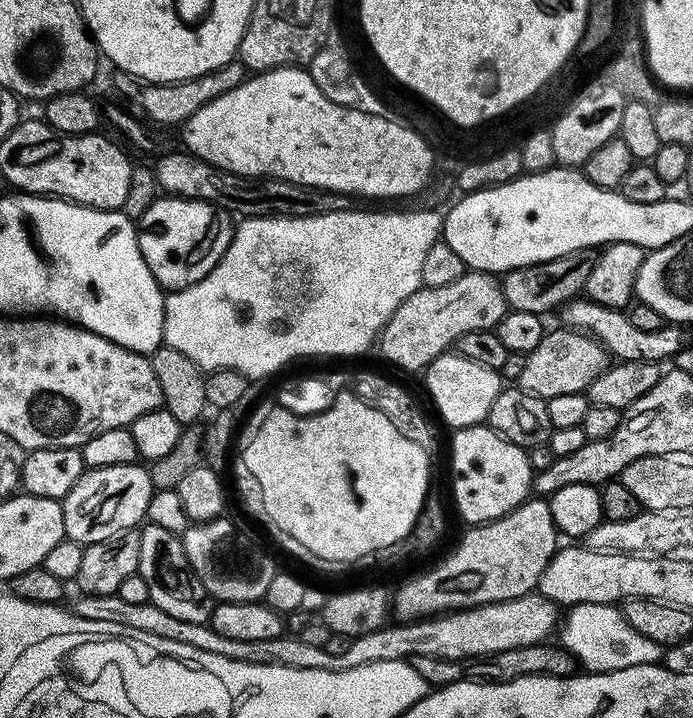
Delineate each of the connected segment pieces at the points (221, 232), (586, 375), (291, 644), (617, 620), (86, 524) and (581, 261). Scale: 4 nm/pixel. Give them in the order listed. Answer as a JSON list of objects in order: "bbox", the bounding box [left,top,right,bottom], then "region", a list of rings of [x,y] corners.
[{"bbox":[138,194,234,289],"region":[[[167,194],[159,198],[138,219],[138,246],[161,289],[189,288],[210,274],[230,246],[234,220],[231,215],[221,214],[217,205],[204,200],[183,200],[181,196]]]},{"bbox":[518,326,609,401],"region":[[[556,326],[553,332],[552,329],[545,331],[542,342],[538,342],[538,346],[527,353],[526,366],[522,366],[518,387],[526,390],[526,394],[534,394],[546,401],[558,398],[558,394],[587,393],[590,382],[605,372],[609,363],[609,354],[599,340],[587,332]]]},{"bbox":[70,594,558,670],"region":[[[80,594],[77,595],[77,597],[77,600],[74,601],[73,604],[70,604],[71,611],[75,612],[77,616],[81,616],[87,620],[93,620],[94,622],[118,622],[118,626],[130,626],[130,630],[142,630],[142,634],[155,634],[156,637],[167,638],[170,642],[182,642],[182,646],[194,646],[194,650],[206,650],[210,654],[222,654],[228,658],[234,658],[235,660],[241,660],[242,662],[250,662],[251,664],[277,664],[278,666],[290,666],[291,668],[297,668],[298,670],[354,670],[354,666],[366,666],[370,662],[394,662],[395,660],[411,661],[412,657],[417,656],[418,654],[426,654],[430,658],[442,658],[443,660],[459,660],[464,662],[469,658],[483,658],[486,656],[492,656],[496,652],[505,652],[506,650],[514,650],[515,648],[521,648],[522,646],[539,644],[547,641],[549,637],[551,637],[548,635],[550,635],[552,631],[553,635],[558,628],[558,616],[556,620],[556,612],[558,612],[557,605],[553,604],[551,600],[547,600],[545,596],[541,596],[539,594],[529,594],[527,596],[519,596],[513,600],[503,600],[497,604],[480,604],[476,608],[466,608],[447,614],[440,614],[435,618],[425,618],[423,620],[413,620],[411,622],[400,622],[404,624],[396,624],[393,628],[391,628],[391,626],[385,626],[379,628],[378,630],[370,630],[370,634],[353,636],[352,641],[350,642],[350,647],[348,647],[342,654],[330,654],[324,648],[309,646],[306,642],[302,642],[299,635],[296,634],[285,634],[279,636],[278,638],[262,638],[262,642],[238,642],[234,638],[222,638],[222,634],[218,634],[208,624],[199,624],[198,622],[182,622],[182,618],[174,618],[171,614],[166,614],[166,610],[158,610],[158,606],[154,606],[151,602],[146,604],[143,604],[142,602],[126,602],[119,594],[114,596],[86,596]]]},{"bbox":[558,604,662,673],"region":[[[573,604],[567,612],[568,617],[565,620],[563,617],[558,640],[569,654],[576,657],[581,669],[589,673],[613,672],[630,666],[661,663],[662,646],[646,638],[646,634],[634,630],[616,604]]]},{"bbox":[62,463,153,545],"region":[[[139,463],[88,468],[62,501],[65,537],[86,545],[102,542],[102,538],[110,538],[110,534],[118,534],[127,528],[136,528],[148,515],[153,491],[148,468]]]},{"bbox":[503,248,597,314],"region":[[[583,248],[570,254],[548,260],[546,263],[532,264],[530,267],[514,268],[503,275],[504,300],[509,309],[523,310],[527,313],[548,314],[552,308],[563,307],[569,300],[575,299],[584,288],[584,284],[594,268],[597,251],[592,248]]]}]

